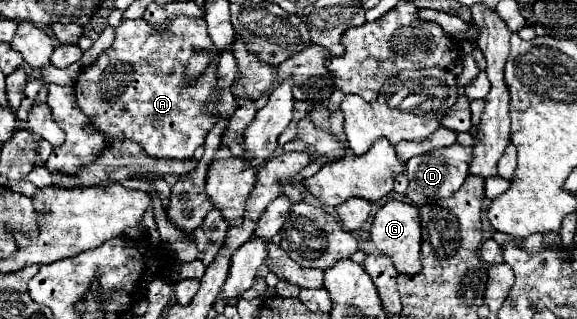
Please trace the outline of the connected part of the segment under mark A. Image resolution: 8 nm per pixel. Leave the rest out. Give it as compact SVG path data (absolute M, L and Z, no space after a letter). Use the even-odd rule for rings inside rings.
M175 17L169 31L159 35L153 27L149 27L143 19L123 19L123 23L115 29L115 43L97 57L95 63L87 65L75 83L77 103L83 113L89 115L89 123L85 125L87 133L97 133L107 141L139 141L139 145L153 159L193 159L193 151L203 145L207 133L217 123L217 117L205 113L209 103L219 101L219 85L217 85L217 61L221 51L215 51L213 41L209 41L209 31L203 19L195 17ZM195 53L207 53L209 65L199 79L187 83L185 65Z

